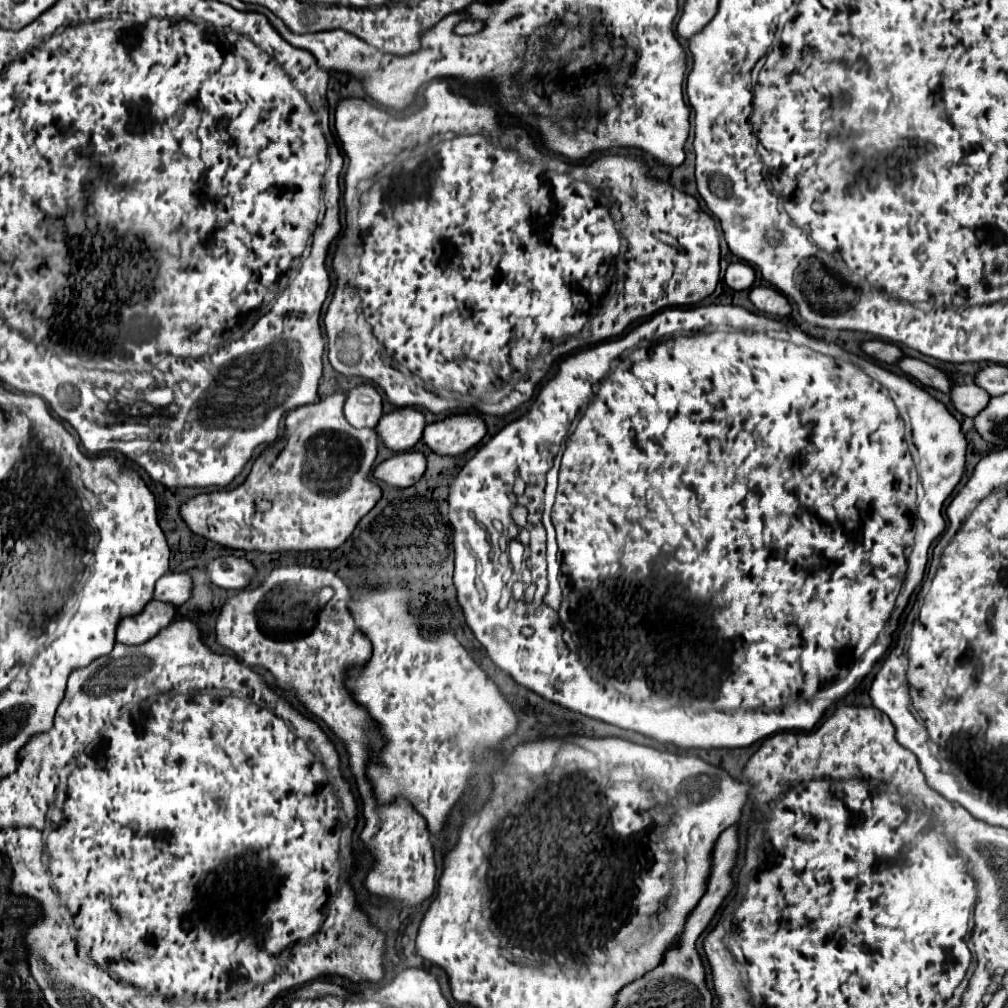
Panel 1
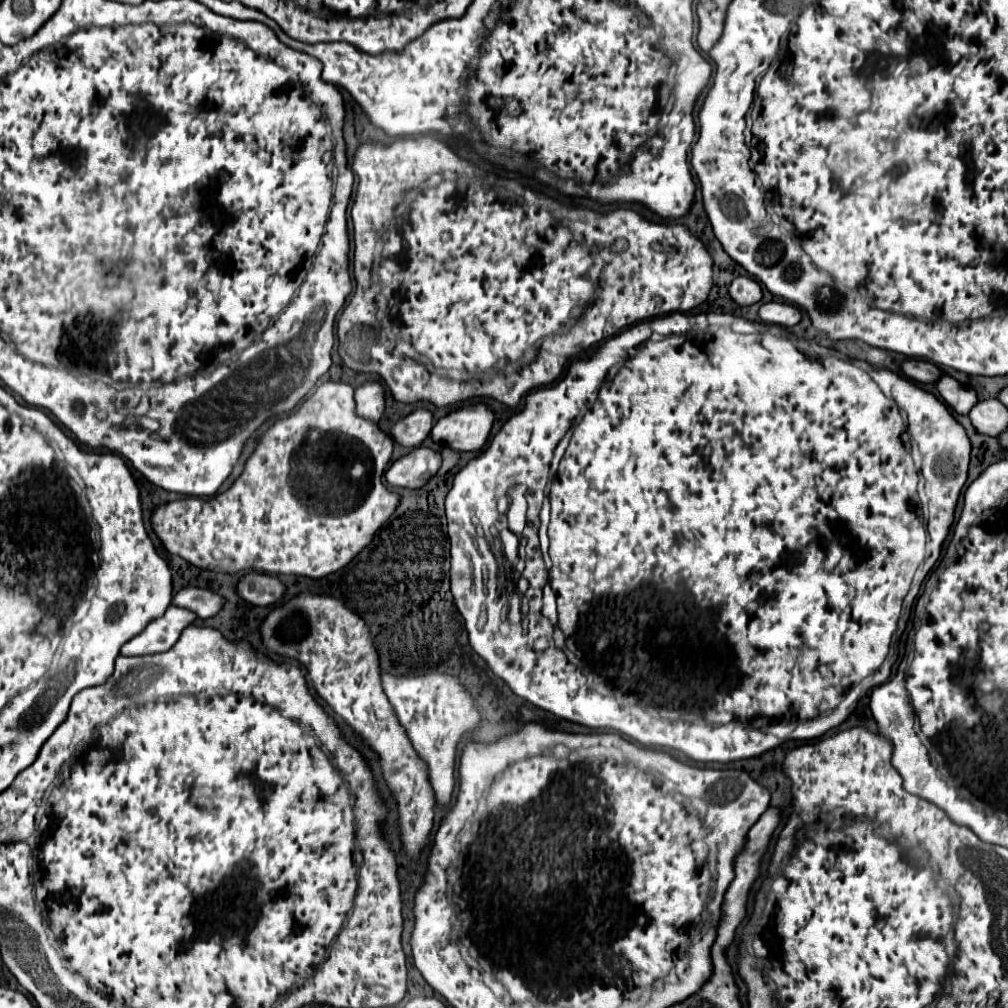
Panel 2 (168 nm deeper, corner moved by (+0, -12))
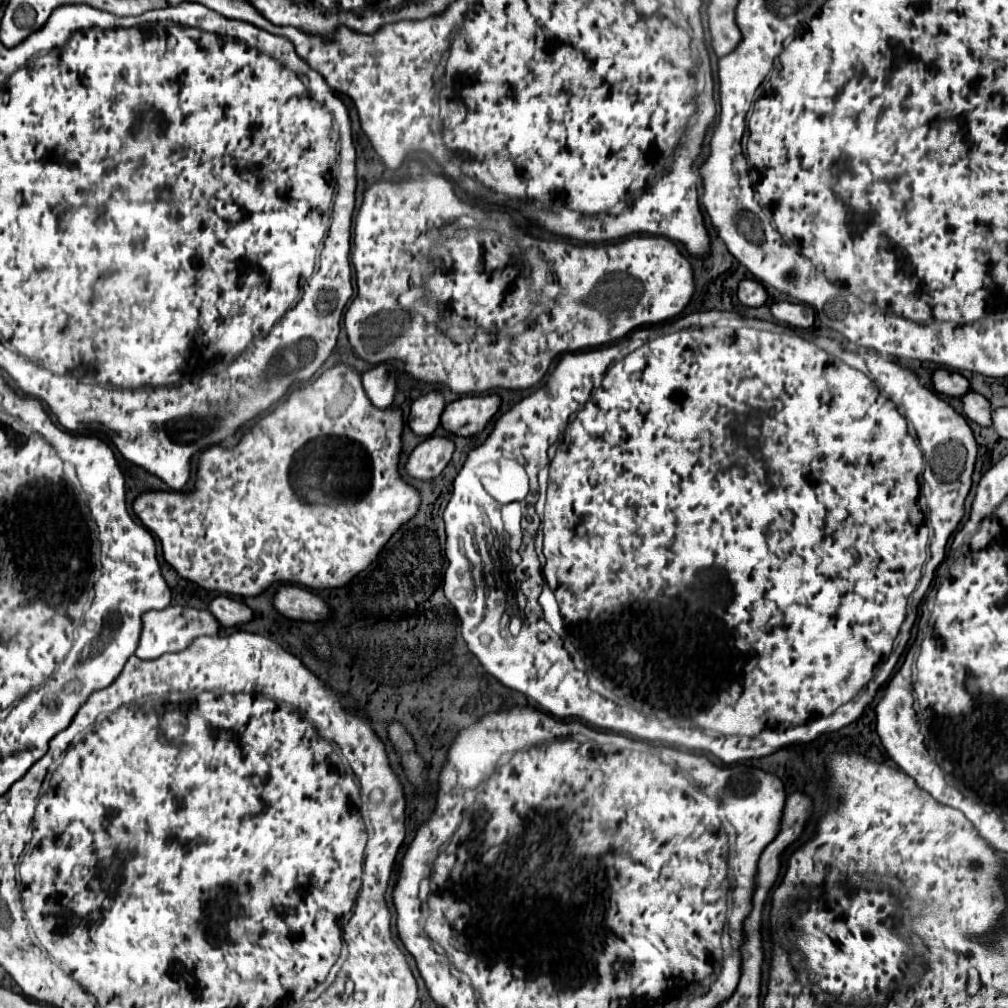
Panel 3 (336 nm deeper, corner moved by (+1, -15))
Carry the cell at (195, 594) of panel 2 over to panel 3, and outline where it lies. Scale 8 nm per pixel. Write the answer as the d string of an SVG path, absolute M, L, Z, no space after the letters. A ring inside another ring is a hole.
M216 597L212 603L210 603L210 613L224 625L224 627L236 627L236 625L242 625L242 623L248 623L254 619L254 611L240 603L240 601L234 601L230 597Z

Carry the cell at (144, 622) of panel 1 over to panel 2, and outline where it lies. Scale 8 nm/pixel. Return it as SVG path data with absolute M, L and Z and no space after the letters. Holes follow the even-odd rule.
M169 606L161 618L151 620L151 624L147 624L147 628L141 634L131 638L121 648L121 654L143 656L143 654L165 652L177 642L177 636L183 632L183 628L187 628L195 618L197 616L185 608Z

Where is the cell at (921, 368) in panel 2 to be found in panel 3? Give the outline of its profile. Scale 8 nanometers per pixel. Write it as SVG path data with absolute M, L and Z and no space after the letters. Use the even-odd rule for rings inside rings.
M938 369L932 379L934 379L936 391L942 393L942 395L948 395L948 397L962 399L970 391L968 379L962 377L960 373L954 373L954 371L948 371L948 369Z

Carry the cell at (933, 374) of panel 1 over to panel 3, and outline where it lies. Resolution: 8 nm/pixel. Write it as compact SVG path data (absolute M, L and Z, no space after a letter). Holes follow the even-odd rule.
M970 391L968 395L964 395L962 403L964 403L964 413L966 413L968 419L976 421L982 427L990 427L990 423L992 423L992 405L984 395Z

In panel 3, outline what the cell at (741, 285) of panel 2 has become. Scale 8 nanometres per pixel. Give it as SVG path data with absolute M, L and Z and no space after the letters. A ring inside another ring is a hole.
M744 279L744 281L740 281L740 287L738 287L738 299L740 299L740 303L744 303L748 307L760 307L766 303L768 293L760 281Z

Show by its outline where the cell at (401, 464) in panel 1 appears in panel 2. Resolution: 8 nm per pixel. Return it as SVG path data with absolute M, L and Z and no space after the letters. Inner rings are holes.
M415 448L407 456L399 458L385 472L385 480L397 488L417 490L427 484L441 466L441 456L429 448Z

